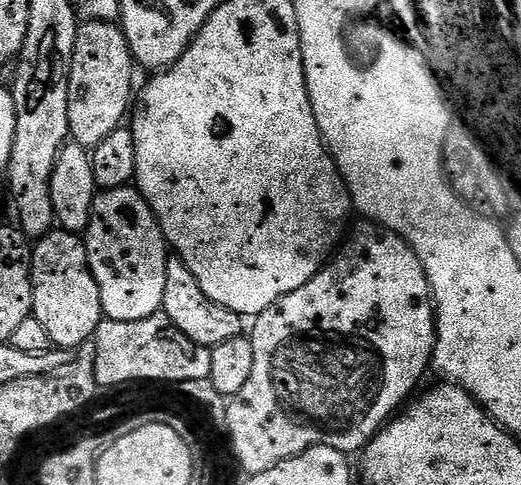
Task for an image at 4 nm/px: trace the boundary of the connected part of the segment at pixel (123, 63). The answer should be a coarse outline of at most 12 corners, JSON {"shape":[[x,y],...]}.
{"shape":[[79,23],[68,78],[73,143],[123,127],[136,65],[117,23]]}

